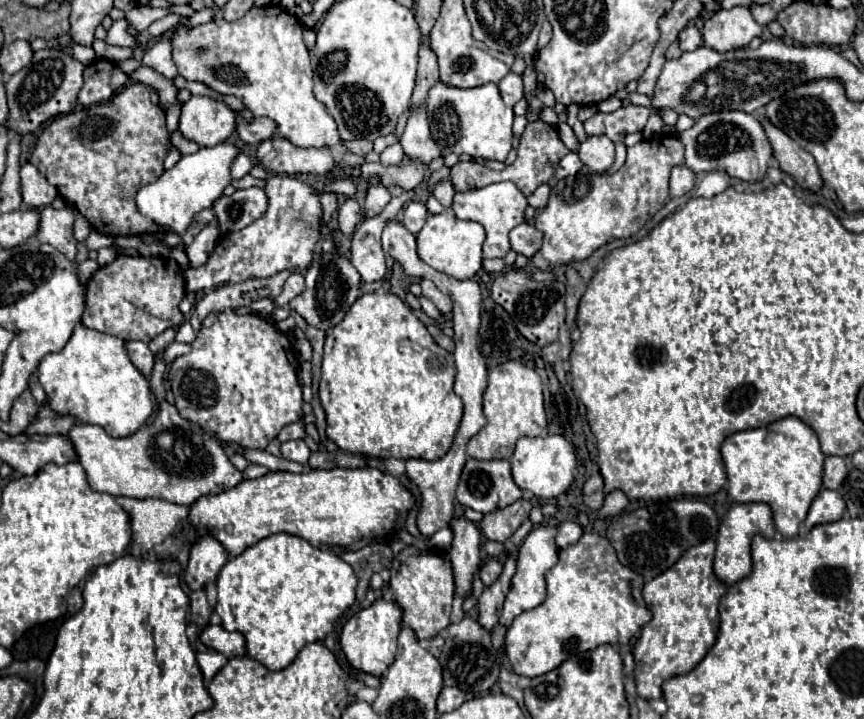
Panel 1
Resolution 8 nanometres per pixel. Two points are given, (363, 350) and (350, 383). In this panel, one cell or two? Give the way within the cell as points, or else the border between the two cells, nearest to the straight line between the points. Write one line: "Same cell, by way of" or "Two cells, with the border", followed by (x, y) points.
Same cell, by way of (366, 380)

